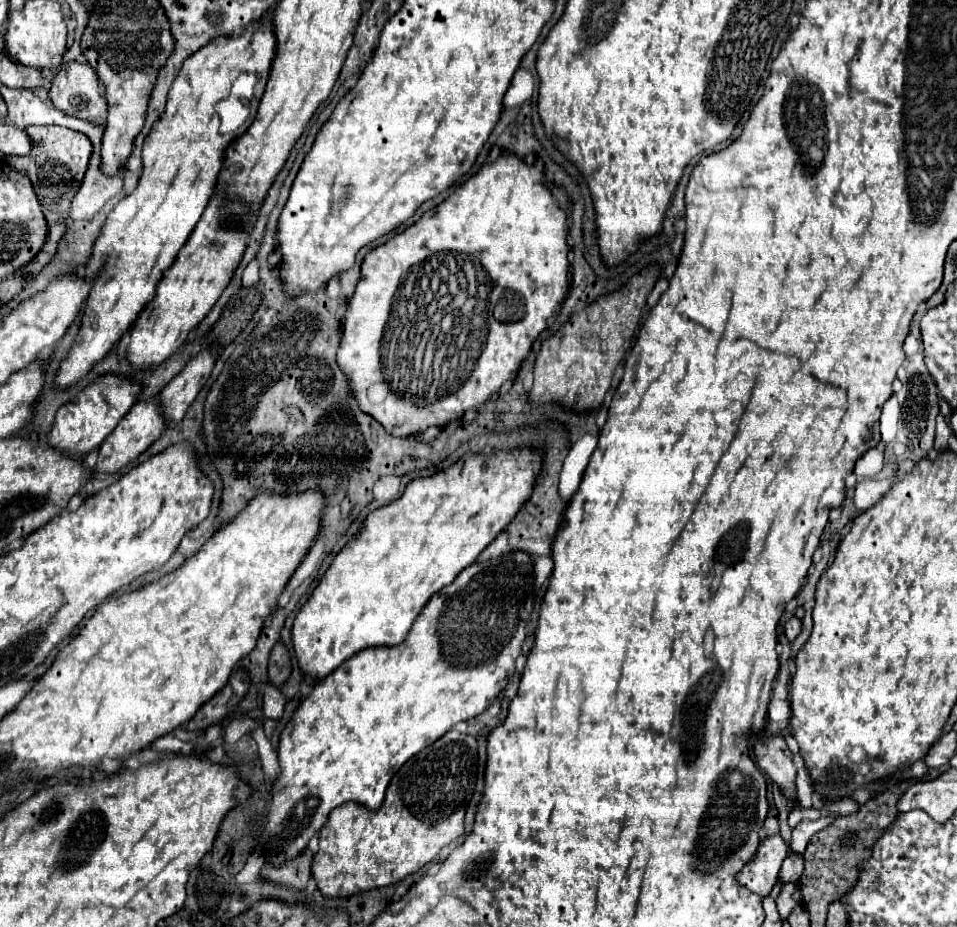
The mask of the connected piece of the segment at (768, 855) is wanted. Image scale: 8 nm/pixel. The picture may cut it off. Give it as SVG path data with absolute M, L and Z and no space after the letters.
M781 835L767 837L759 843L755 857L745 863L745 867L737 873L737 881L749 891L767 897L777 883L777 875L781 863L789 855L789 847Z

